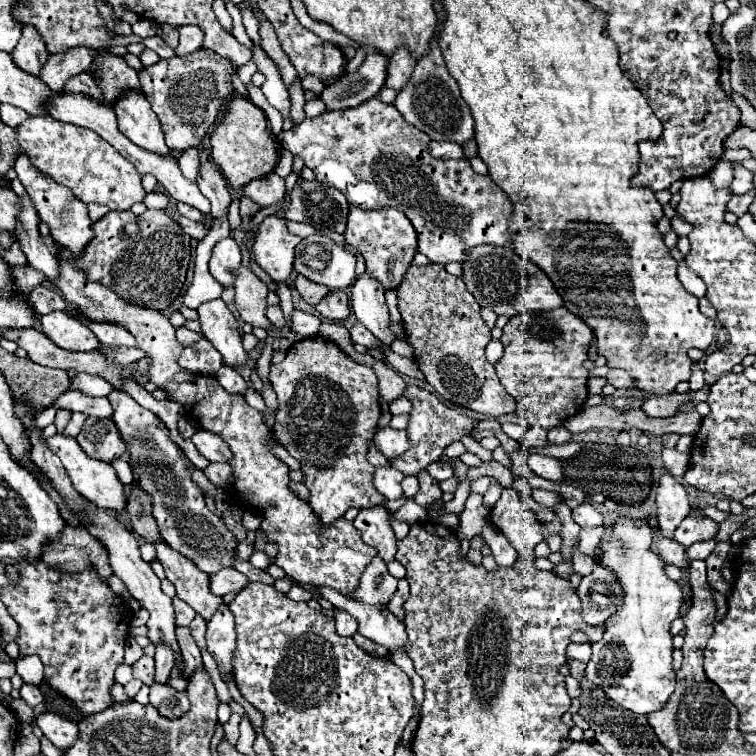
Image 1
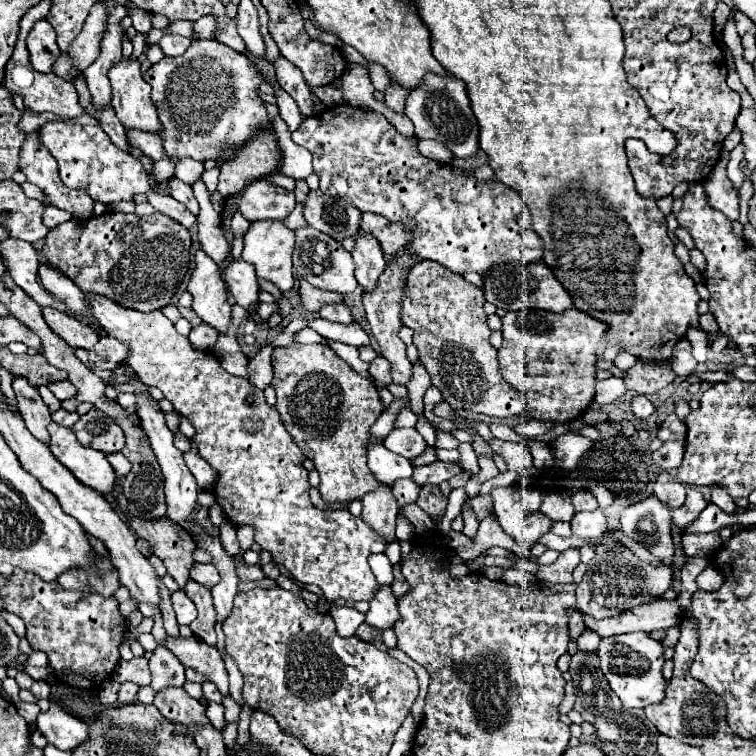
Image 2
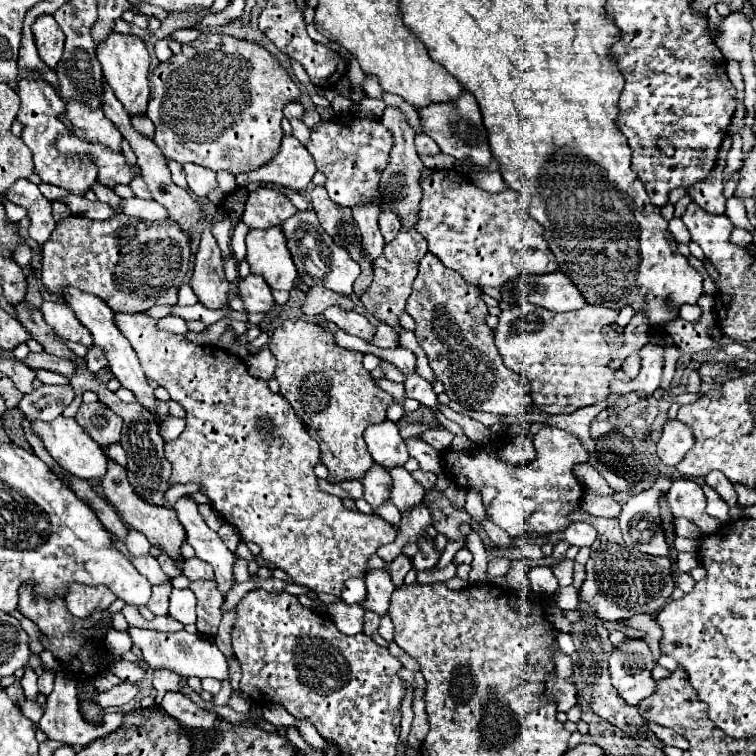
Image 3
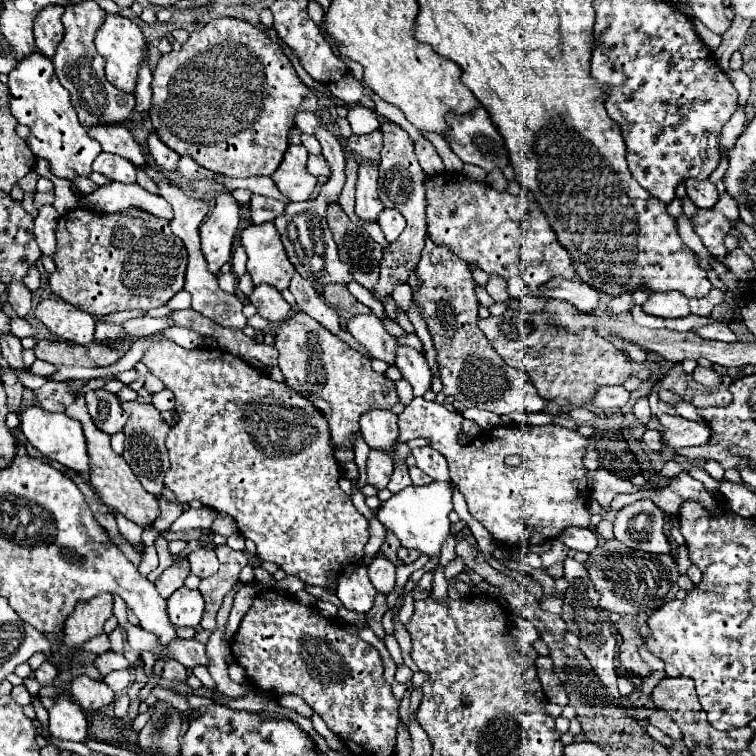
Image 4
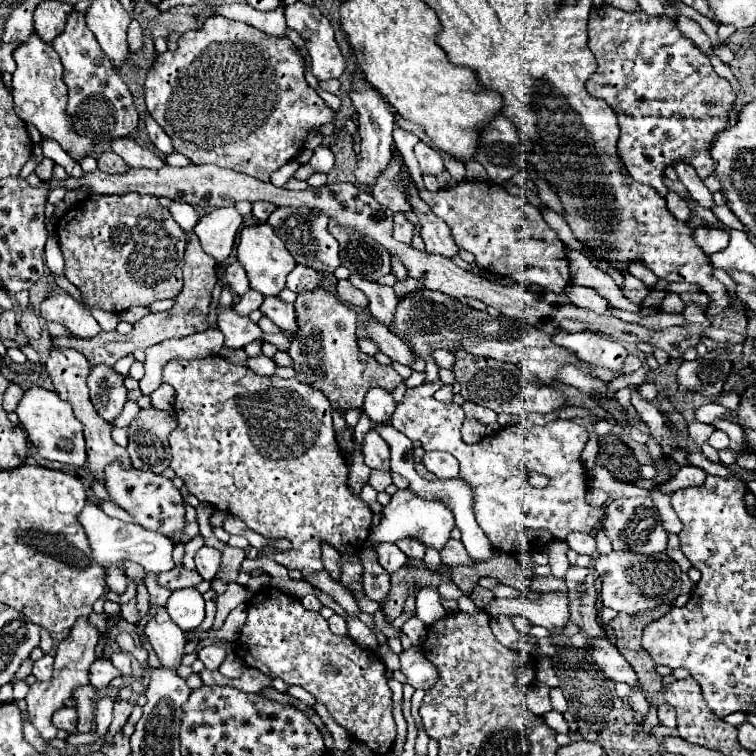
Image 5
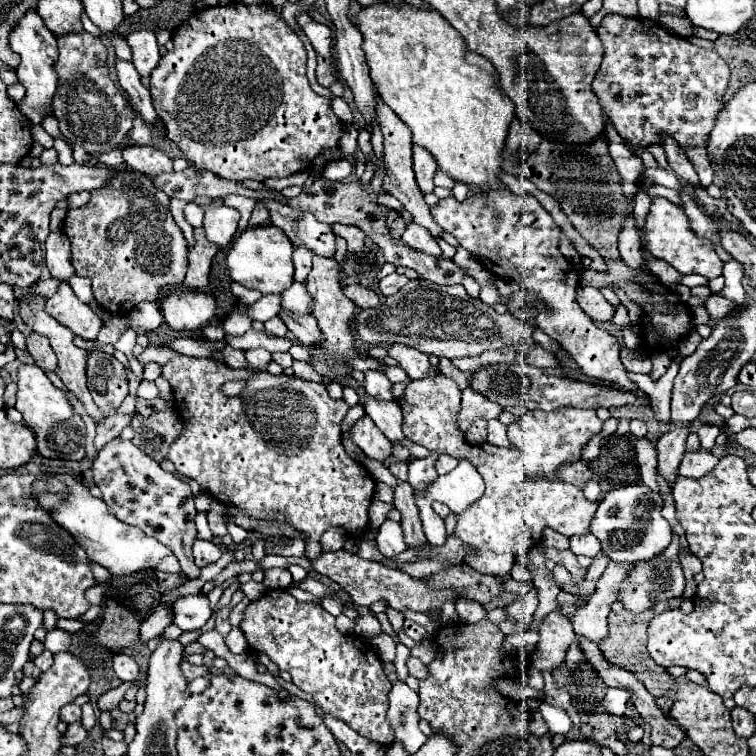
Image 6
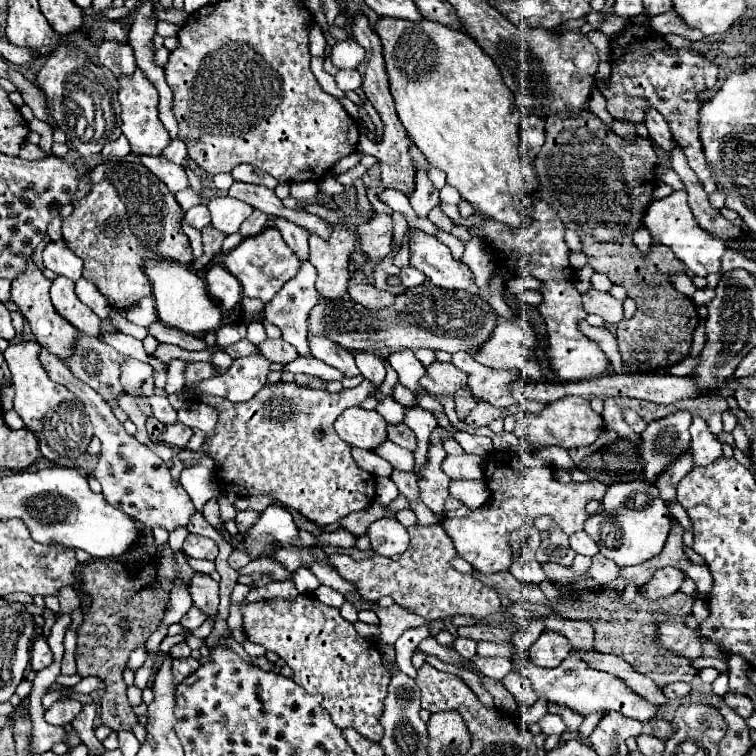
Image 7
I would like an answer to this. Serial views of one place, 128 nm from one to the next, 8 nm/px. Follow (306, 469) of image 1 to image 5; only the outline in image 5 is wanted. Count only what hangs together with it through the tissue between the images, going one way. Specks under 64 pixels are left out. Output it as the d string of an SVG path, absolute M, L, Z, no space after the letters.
M320 280L312 292L300 292L294 302L300 332L296 340L292 340L288 354L294 360L296 378L316 390L322 390L334 408L362 408L368 388L382 386L386 390L394 390L402 378L392 366L382 366L374 356L360 352L356 336L356 312L328 292L322 282L324 280Z

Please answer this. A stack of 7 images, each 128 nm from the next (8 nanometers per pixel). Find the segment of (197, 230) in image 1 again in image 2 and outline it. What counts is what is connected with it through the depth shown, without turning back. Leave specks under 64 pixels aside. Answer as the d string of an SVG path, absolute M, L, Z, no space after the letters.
M148 192L146 194L148 202L162 214L174 218L176 222L180 222L184 228L190 228L194 222L196 222L196 216L178 200L174 200L172 196L166 196L166 194L158 194L158 192Z

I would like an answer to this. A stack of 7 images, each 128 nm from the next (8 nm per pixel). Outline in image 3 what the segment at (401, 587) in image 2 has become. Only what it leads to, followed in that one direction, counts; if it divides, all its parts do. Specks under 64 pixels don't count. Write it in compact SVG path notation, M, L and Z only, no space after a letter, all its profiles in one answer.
M400 554L400 556L390 564L388 572L392 574L392 582L394 582L396 588L402 586L402 580L404 580L404 576L406 576L410 570L412 570L412 558L406 556L406 554Z

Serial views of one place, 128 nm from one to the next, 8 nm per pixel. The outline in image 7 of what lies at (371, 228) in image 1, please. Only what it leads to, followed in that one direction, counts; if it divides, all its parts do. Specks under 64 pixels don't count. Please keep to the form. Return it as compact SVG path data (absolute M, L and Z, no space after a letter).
M418 232L412 238L410 264L414 264L426 278L444 290L472 290L474 272L464 260L452 256L450 248L436 236Z

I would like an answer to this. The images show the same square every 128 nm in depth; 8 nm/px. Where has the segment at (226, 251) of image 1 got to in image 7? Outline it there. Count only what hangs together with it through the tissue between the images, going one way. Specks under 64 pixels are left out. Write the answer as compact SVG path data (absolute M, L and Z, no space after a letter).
M308 334L308 342L310 342L310 352L314 358L326 362L328 366L340 370L346 378L352 378L352 376L358 376L358 368L356 368L356 362L354 362L354 356L352 352L340 348L338 344L334 344L332 340L328 340L326 336L318 334Z

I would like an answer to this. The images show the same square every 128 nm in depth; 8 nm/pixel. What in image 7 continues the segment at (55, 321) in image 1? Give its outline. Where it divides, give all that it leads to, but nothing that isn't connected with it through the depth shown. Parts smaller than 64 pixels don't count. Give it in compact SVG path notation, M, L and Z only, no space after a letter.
M58 276L52 282L50 298L52 298L52 304L58 310L58 314L64 316L74 328L78 328L80 332L86 332L90 336L98 336L100 318L86 304L82 304L78 300L72 280L68 280L64 276Z

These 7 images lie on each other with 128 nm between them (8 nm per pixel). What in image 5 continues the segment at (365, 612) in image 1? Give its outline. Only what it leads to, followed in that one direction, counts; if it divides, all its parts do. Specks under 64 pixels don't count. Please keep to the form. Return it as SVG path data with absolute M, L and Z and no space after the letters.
M382 542L376 546L376 554L378 554L378 562L392 574L398 568L402 568L406 564L406 556L404 552L400 552L400 548L392 542Z

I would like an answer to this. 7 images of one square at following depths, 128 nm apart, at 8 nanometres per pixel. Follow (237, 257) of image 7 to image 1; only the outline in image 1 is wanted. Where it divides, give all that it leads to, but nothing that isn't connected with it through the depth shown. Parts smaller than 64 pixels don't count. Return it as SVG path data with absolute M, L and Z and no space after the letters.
M268 216L260 222L256 238L252 242L252 254L256 264L278 284L288 282L292 274L294 248L300 236L294 236L286 228L286 220Z

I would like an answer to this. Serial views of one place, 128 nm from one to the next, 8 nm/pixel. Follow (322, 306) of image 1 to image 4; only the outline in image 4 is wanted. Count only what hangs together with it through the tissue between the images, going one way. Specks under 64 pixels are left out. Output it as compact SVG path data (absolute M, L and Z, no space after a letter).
M374 314L354 316L348 322L348 332L370 352L370 356L394 364L396 360L396 340L384 330Z

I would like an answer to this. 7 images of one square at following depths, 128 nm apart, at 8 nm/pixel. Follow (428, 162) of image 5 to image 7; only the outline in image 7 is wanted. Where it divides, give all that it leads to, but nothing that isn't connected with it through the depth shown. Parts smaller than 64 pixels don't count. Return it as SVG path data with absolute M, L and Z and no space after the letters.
M424 170L416 172L416 190L410 196L410 206L416 212L418 218L428 218L428 212L440 204L438 200L438 190L434 188L434 184L428 180Z

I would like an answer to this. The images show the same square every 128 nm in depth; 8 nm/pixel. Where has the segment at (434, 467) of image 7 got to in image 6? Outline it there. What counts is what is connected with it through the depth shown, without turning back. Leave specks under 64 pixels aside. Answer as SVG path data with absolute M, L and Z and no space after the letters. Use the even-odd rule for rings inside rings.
M466 388L462 392L462 408L458 412L458 428L464 434L468 430L468 426L476 420L476 418L498 418L500 414L500 404L490 402L486 396L478 394L474 388ZM430 450L430 454L426 458L412 458L410 460L410 474L408 474L408 482L414 490L418 492L426 492L428 484L432 480L438 478L438 472L434 468L436 458L440 456L438 450Z

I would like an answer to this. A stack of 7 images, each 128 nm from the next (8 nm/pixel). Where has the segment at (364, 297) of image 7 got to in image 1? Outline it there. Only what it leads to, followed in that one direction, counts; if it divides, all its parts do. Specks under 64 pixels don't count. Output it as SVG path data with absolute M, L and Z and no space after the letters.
M300 274L296 276L294 286L296 286L296 290L300 292L300 296L302 296L310 306L318 304L318 302L320 302L324 296L328 296L328 292L330 292L326 286L320 286L320 284L316 284L316 282L300 276Z

